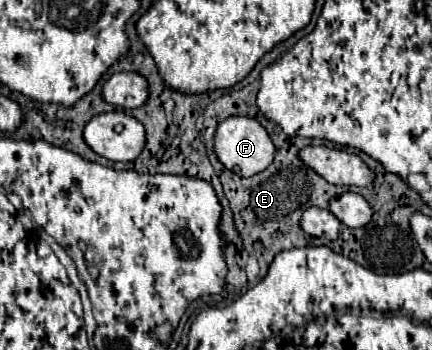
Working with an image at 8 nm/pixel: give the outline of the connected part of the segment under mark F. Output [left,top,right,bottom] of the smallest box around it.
[215,115,275,177]

